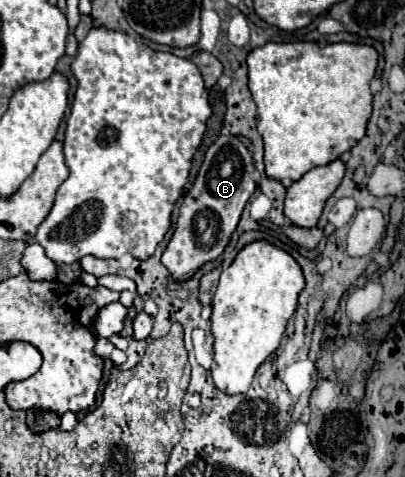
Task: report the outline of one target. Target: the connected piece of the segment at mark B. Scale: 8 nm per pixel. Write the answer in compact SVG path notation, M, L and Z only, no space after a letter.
M219 135L217 141L207 149L203 165L195 177L193 187L183 197L179 207L179 217L175 223L173 237L169 239L161 263L167 267L169 277L177 283L191 279L205 263L221 257L231 235L237 229L239 217L245 203L255 193L253 179L253 159L251 153L237 137Z

